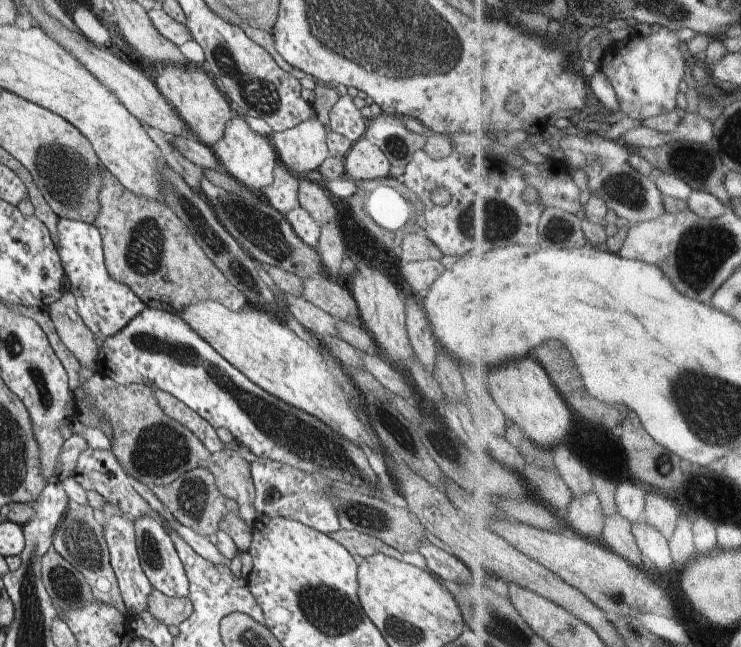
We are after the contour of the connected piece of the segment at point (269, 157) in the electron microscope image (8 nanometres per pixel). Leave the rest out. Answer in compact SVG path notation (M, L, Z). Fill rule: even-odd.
M235 110L226 124L224 136L212 146L224 172L242 183L249 191L261 194L263 188L272 184L273 170L279 161L277 152L269 138L260 136L250 128L245 117Z

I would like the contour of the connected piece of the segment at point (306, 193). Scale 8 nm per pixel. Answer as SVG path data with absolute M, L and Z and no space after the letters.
M298 177L298 200L300 206L322 226L334 219L336 210L332 200L326 196L324 190L316 182Z

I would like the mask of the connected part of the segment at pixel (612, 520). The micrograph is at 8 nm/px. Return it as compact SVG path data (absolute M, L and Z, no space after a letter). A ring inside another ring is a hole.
M618 510L616 514L607 516L603 538L609 547L643 568L644 550L640 548L634 526L633 520Z

